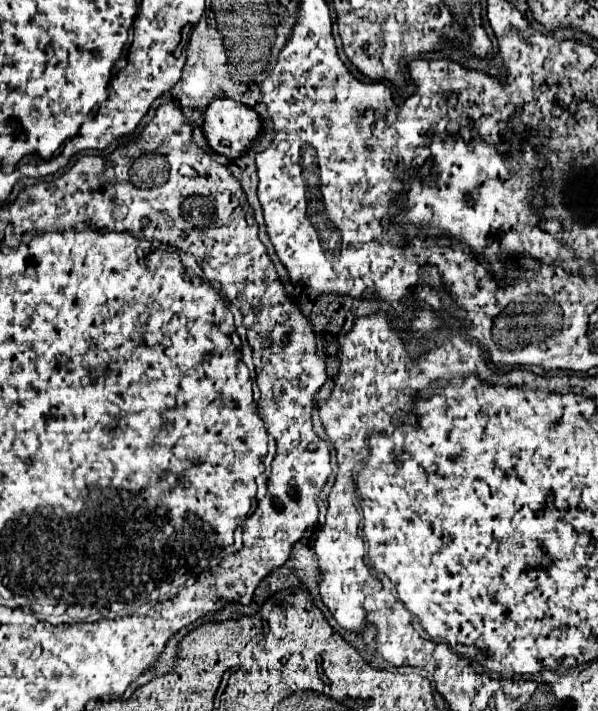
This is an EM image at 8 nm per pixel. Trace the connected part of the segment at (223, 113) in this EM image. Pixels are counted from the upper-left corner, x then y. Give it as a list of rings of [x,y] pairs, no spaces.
[[[215,99],[205,113],[205,123],[203,123],[203,133],[211,145],[213,151],[217,151],[219,155],[225,155],[229,159],[237,159],[241,157],[251,143],[255,143],[255,139],[259,137],[259,133],[263,131],[263,121],[259,117],[259,113],[239,101],[231,101],[231,99]]]

